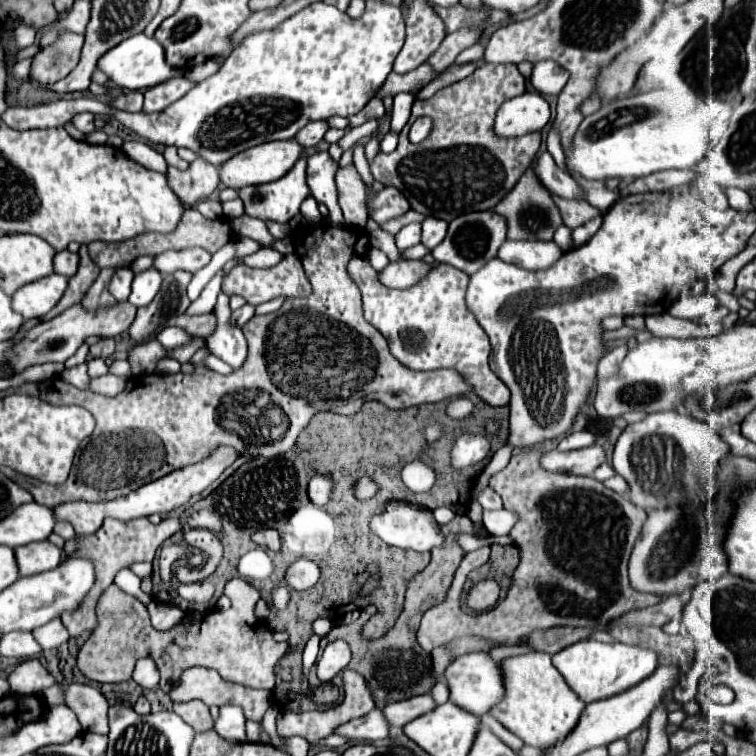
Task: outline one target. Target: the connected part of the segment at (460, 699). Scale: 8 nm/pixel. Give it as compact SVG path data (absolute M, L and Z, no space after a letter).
M468 653L462 655L458 661L450 663L446 673L448 681L448 691L450 691L450 701L474 715L484 715L490 711L492 705L496 705L502 699L502 671L496 661L488 657L488 653Z

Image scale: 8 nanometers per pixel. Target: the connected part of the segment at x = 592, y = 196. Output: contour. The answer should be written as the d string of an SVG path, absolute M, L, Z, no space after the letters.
M576 177L576 181L584 187L586 191L586 199L590 205L598 207L602 213L606 213L610 209L610 205L618 199L616 191L606 191L604 183L596 183L596 181L580 181L580 177Z

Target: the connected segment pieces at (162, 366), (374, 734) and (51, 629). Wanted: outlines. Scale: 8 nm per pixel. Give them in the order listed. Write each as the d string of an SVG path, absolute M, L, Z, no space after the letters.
M166 357L158 361L155 373L168 375L168 374L175 374L180 372L181 364L170 357Z
M372 709L368 715L336 727L334 735L346 737L348 741L354 741L354 743L380 741L380 739L388 737L388 729L390 729L390 725L386 725L386 719L382 717L382 711Z
M56 617L56 619L52 619L50 623L46 623L46 625L42 625L42 627L38 627L38 629L34 629L32 631L32 635L34 635L34 639L42 645L42 649L56 649L56 647L60 647L64 641L68 641L68 631L66 631L66 627L62 625L62 621Z

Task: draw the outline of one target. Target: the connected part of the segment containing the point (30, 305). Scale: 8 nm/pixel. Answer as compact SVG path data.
M52 273L50 277L42 277L42 281L32 281L12 295L12 309L24 319L42 317L60 301L66 285L68 277L56 273Z

